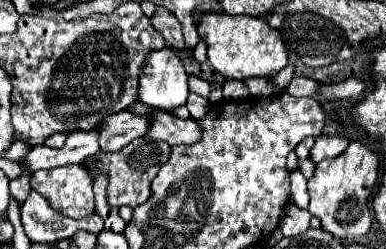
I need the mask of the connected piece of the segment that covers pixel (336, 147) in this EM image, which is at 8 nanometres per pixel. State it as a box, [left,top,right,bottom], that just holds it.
[312,135,350,163]

